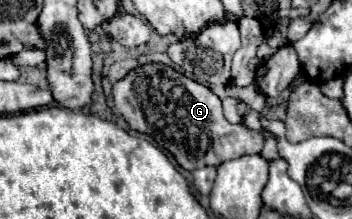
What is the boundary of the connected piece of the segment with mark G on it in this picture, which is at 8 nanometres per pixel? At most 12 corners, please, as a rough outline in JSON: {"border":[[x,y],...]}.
{"border":[[166,64],[112,86],[130,128],[184,170],[260,152],[220,98]]}

